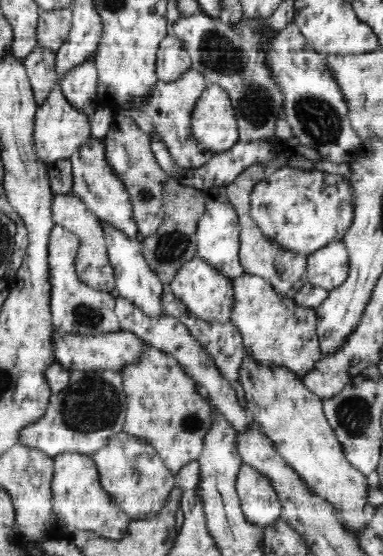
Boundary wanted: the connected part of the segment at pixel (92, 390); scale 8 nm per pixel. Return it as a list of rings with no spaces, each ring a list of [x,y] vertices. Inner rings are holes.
[[[114,370],[70,371],[69,384],[50,398],[46,412],[36,422],[19,430],[17,444],[41,450],[54,458],[64,453],[93,455],[109,438],[123,432],[126,418],[126,396],[122,374]]]

